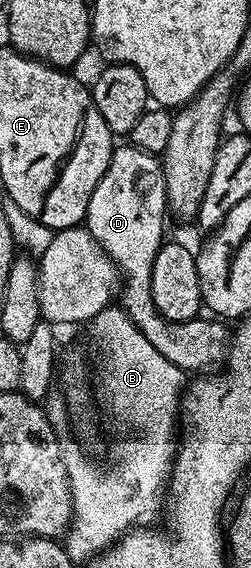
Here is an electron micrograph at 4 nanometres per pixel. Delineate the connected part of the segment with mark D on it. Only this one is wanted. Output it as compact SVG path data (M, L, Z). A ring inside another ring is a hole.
M116 146L111 152L105 177L97 181L97 189L93 189L93 197L89 197L85 220L87 231L119 268L123 312L137 329L141 329L141 333L145 333L153 349L185 373L207 373L218 368L227 358L229 331L223 328L226 326L215 317L196 317L184 323L169 321L159 312L157 305L153 305L151 274L153 261L165 242L163 222L166 219L169 219L169 212L162 162L136 147Z

